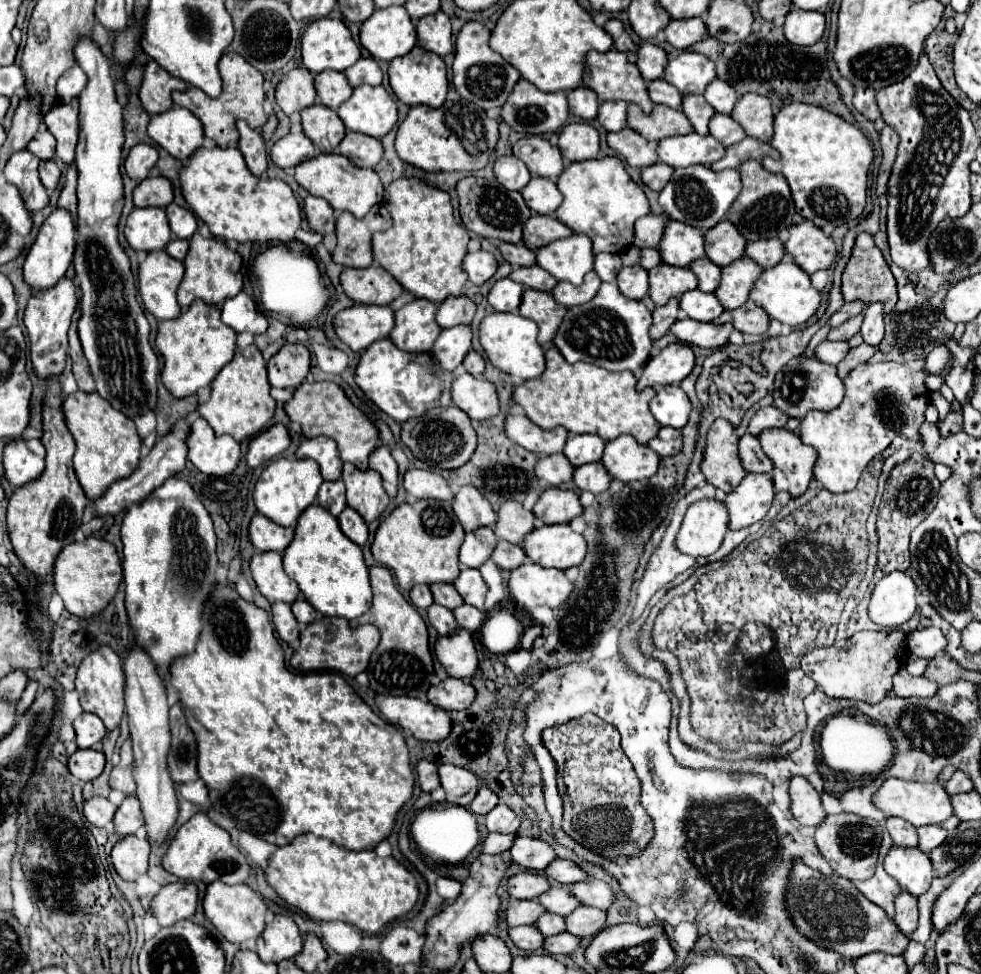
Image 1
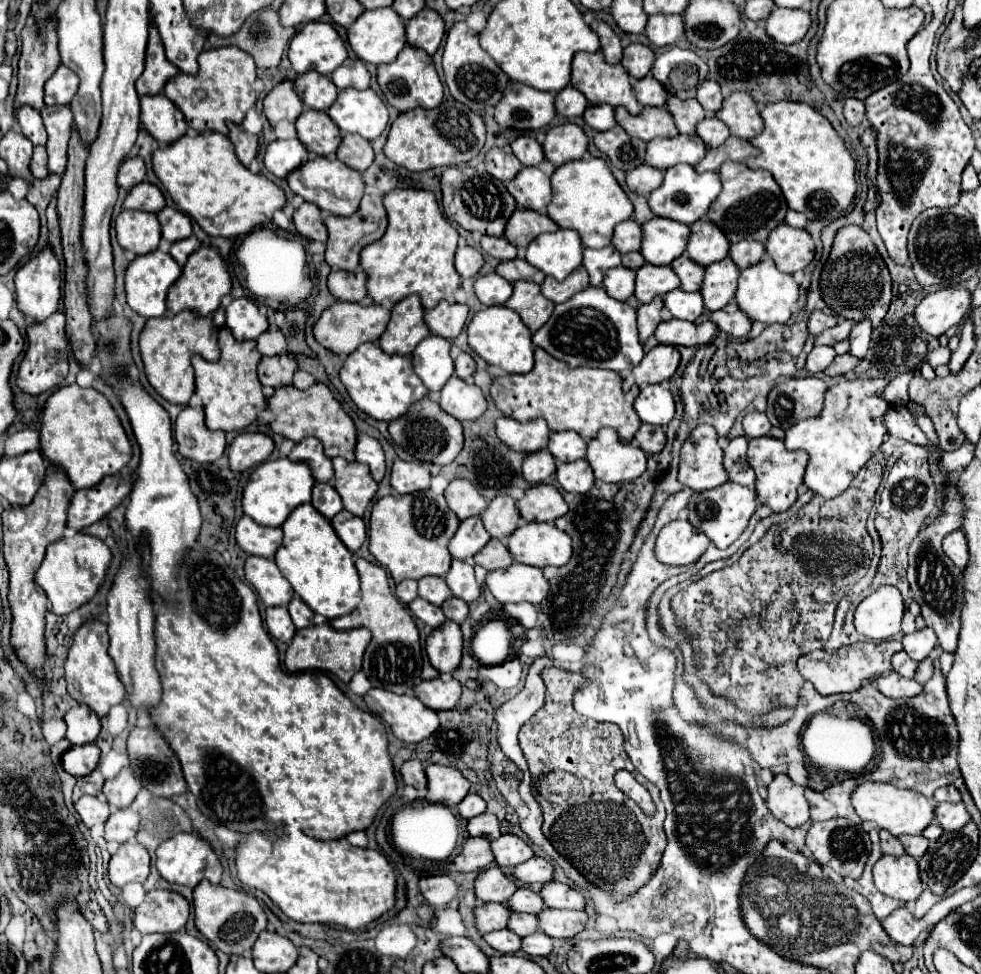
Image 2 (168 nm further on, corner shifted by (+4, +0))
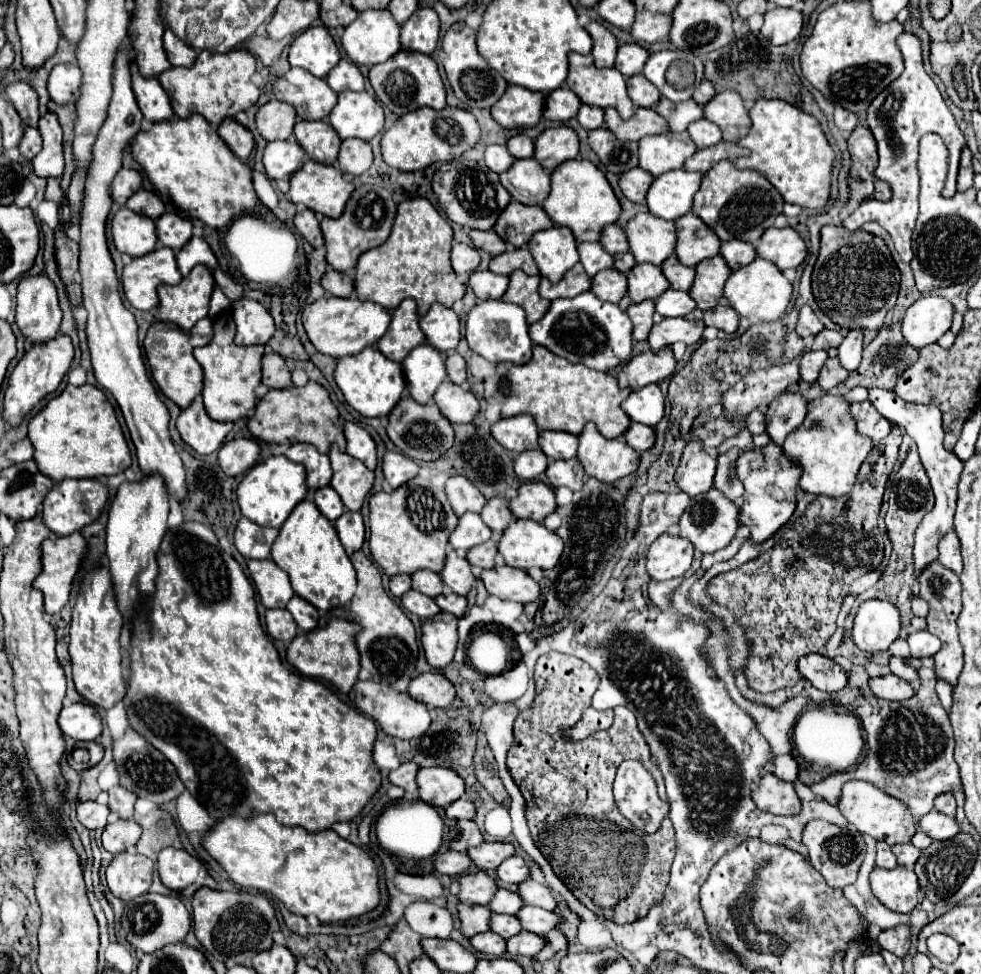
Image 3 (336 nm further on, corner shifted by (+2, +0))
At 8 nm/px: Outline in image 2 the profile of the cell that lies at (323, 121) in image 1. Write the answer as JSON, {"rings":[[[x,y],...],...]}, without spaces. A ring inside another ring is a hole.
{"rings":[[[312,109],[304,111],[296,119],[296,131],[298,139],[308,147],[312,155],[328,157],[338,149],[342,141],[340,129],[324,111],[312,111]]]}

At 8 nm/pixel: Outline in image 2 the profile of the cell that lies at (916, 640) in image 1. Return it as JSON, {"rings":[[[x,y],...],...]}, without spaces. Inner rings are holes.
{"rings":[[[926,627],[926,629],[920,629],[920,631],[914,631],[910,635],[904,635],[902,639],[902,645],[904,645],[904,651],[914,659],[914,661],[924,661],[930,651],[936,647],[936,633]]]}

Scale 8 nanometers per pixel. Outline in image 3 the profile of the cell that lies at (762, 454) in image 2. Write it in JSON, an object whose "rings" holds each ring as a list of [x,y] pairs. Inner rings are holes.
{"rings":[[[768,443],[766,447],[756,447],[752,451],[746,451],[736,461],[736,477],[744,485],[742,505],[738,521],[740,525],[750,527],[750,541],[752,543],[764,543],[770,539],[782,525],[786,525],[796,509],[796,489],[798,489],[798,471],[796,465],[792,465],[786,455],[782,455],[782,449],[774,443]]]}

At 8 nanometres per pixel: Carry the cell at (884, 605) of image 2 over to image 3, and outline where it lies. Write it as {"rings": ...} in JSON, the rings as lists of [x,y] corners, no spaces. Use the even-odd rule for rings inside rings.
{"rings":[[[866,601],[854,619],[852,641],[860,651],[886,651],[900,633],[900,615],[892,603]]]}

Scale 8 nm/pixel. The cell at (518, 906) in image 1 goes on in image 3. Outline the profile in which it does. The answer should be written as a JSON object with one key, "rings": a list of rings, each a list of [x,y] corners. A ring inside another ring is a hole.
{"rings":[[[460,903],[458,905],[458,919],[460,929],[466,939],[474,937],[476,933],[488,931],[490,921],[490,909],[486,905],[472,905],[472,903]]]}

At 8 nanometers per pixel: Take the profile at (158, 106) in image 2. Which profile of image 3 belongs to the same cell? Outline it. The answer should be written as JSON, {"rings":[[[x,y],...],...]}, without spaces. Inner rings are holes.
{"rings":[[[130,63],[130,75],[132,75],[132,91],[136,95],[138,107],[142,115],[150,123],[168,121],[174,117],[174,111],[170,107],[170,99],[166,91],[162,89],[160,81],[156,77],[142,77],[136,63]]]}

